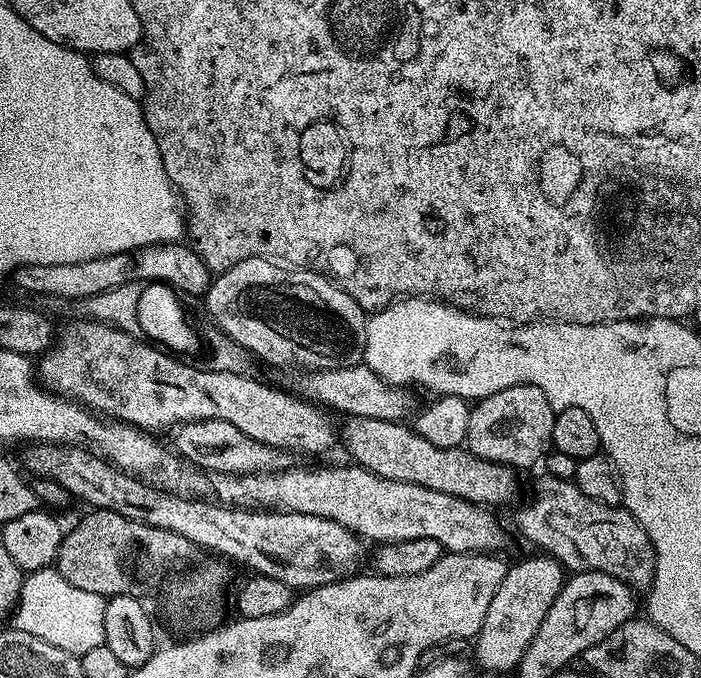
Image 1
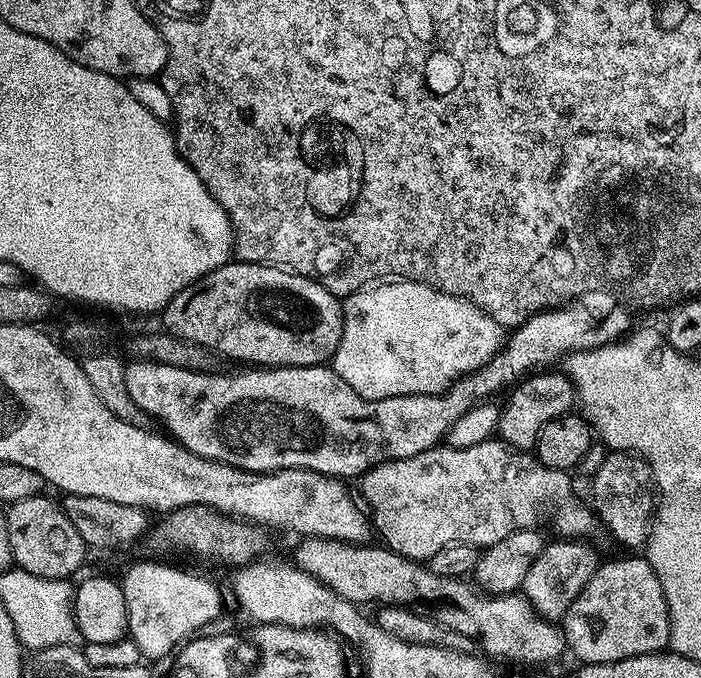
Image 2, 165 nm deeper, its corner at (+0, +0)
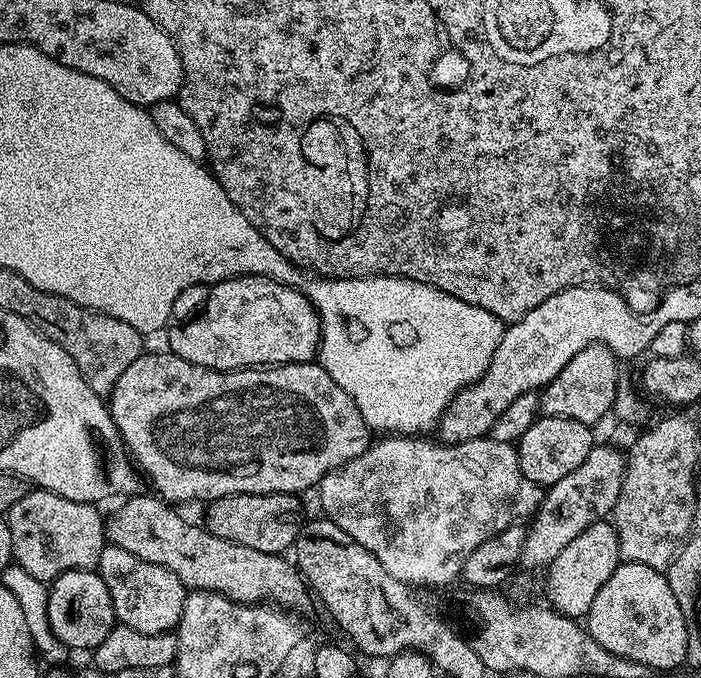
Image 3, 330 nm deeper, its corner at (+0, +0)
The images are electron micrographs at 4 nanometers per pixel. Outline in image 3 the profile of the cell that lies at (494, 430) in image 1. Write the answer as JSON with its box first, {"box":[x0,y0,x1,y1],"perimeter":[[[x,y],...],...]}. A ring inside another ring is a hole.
{"box":[539,344,621,426],"perimeter":[[[591,344],[582,350],[582,354],[576,354],[562,374],[558,374],[558,378],[554,378],[539,393],[541,413],[554,418],[574,418],[574,422],[596,426],[617,403],[620,367],[621,361],[605,344]]]}

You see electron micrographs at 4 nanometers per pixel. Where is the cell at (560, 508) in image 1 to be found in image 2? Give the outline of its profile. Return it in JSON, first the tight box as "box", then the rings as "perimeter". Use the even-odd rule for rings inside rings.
{"box":[362,438,596,562],"perimeter":[[[493,438],[491,440],[484,440],[478,446],[470,446],[466,448],[449,448],[447,446],[437,446],[426,450],[425,452],[419,452],[414,454],[410,458],[402,458],[399,462],[394,460],[385,460],[383,464],[377,464],[375,468],[365,472],[362,477],[362,483],[365,484],[368,489],[365,490],[363,499],[367,502],[368,499],[374,528],[381,532],[386,539],[386,547],[390,550],[394,550],[398,554],[402,554],[406,558],[411,560],[418,560],[421,562],[431,561],[434,554],[438,554],[438,550],[442,550],[446,546],[451,544],[470,544],[473,546],[487,546],[494,542],[502,542],[502,538],[506,538],[510,534],[520,531],[522,528],[535,529],[536,523],[544,516],[544,508],[551,508],[552,518],[554,520],[554,528],[557,531],[556,534],[559,537],[565,539],[579,539],[586,538],[594,528],[596,527],[596,515],[595,511],[584,501],[584,503],[576,496],[574,490],[574,484],[571,480],[571,475],[568,472],[558,470],[557,468],[551,468],[546,466],[535,455],[529,454],[524,450],[517,450],[509,448],[503,440],[499,438]]]}

